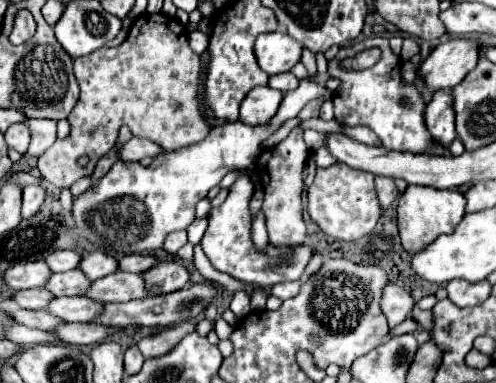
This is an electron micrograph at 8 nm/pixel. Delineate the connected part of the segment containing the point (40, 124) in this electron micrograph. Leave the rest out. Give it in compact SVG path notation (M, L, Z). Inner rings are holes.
M32 118L28 120L28 128L32 134L32 142L28 148L30 156L40 156L44 154L56 140L56 120L48 118Z

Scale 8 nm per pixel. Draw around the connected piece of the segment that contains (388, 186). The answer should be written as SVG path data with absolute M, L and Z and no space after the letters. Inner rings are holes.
M376 176L376 190L378 190L378 198L380 198L382 208L388 208L392 204L392 200L396 200L396 196L398 196L398 188L392 178Z

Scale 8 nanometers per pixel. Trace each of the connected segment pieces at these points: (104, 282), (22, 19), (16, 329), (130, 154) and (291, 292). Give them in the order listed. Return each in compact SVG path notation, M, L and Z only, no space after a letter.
M114 272L114 276L104 276L100 280L94 280L88 286L88 292L84 292L86 298L96 302L130 302L136 298L144 298L144 278L140 274L128 274L128 272Z
M20 10L16 14L16 24L14 24L14 30L10 34L10 42L24 44L34 36L34 32L36 32L36 22L34 22L32 14L28 10Z
M18 324L6 326L4 338L10 340L10 342L16 342L16 344L38 344L38 342L56 342L58 340L50 334L44 334L42 330L24 328L24 326L18 326Z
M132 138L130 142L126 142L120 148L120 158L126 162L140 162L142 158L156 158L158 154L162 154L164 150L152 142L152 140L142 140L142 138Z
M282 282L272 288L272 294L278 296L280 300L288 300L290 296L296 296L300 288L302 288L302 282Z

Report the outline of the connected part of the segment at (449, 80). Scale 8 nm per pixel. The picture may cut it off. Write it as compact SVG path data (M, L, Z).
M450 38L438 44L420 64L418 74L430 92L450 90L476 66L480 40Z

